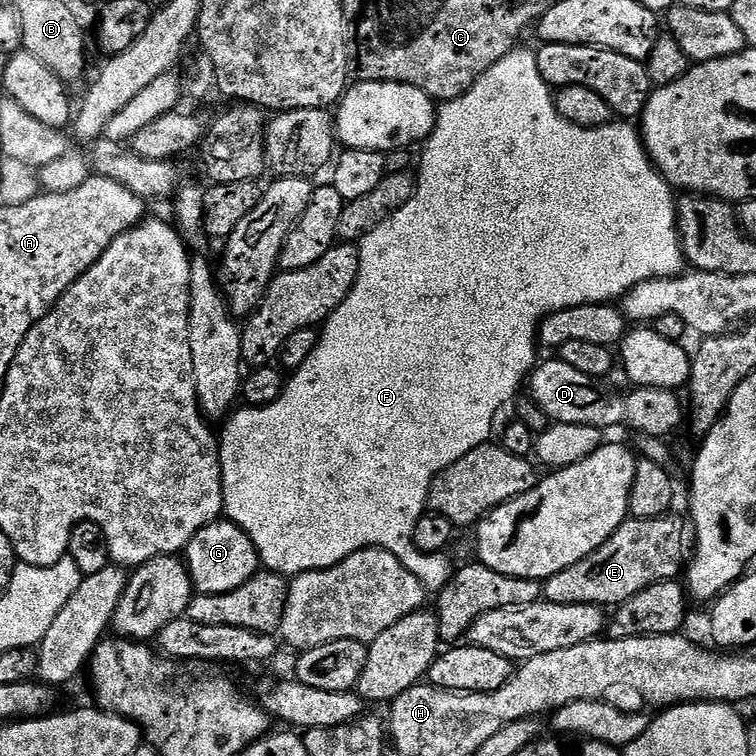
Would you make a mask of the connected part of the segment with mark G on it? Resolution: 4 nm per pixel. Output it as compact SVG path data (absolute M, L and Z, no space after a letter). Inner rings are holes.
M227 518L217 519L198 530L198 534L194 534L186 549L188 573L195 591L202 596L217 596L230 590L238 590L238 586L242 586L256 575L261 564L256 544Z

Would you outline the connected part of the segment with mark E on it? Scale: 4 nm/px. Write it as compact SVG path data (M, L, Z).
M670 516L631 517L586 559L545 581L545 597L549 603L558 605L619 606L650 585L675 579L679 570L681 573L684 560L681 534Z

